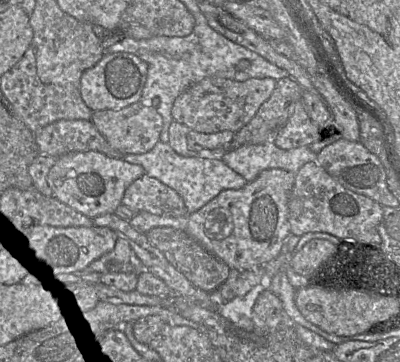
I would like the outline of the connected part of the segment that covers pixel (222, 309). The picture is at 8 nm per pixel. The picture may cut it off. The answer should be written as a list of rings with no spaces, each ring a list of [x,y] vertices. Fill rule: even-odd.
[[[262,285],[255,286],[245,296],[235,297],[217,307],[218,314],[237,330],[252,332],[254,330],[252,321],[253,306],[263,290]]]

